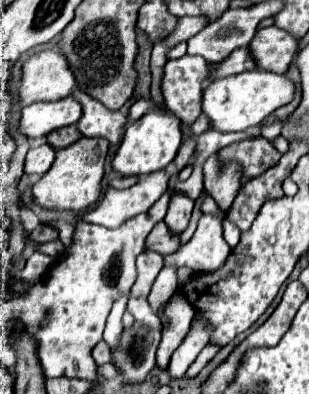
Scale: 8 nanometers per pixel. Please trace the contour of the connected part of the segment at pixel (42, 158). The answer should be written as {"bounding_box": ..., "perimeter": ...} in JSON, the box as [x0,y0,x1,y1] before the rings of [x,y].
{"bounding_box":[24,143,54,173],"perimeter":[[[42,143],[38,147],[32,147],[26,155],[24,173],[46,173],[54,161],[54,147],[48,143]]]}

